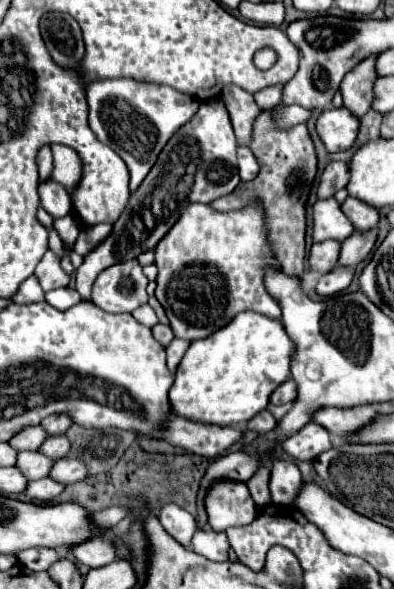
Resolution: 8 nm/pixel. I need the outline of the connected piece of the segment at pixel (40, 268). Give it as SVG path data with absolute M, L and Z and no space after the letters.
M45 252L45 256L41 258L41 262L35 268L35 276L39 278L45 292L63 288L69 284L69 276L59 266L59 256L55 252Z

